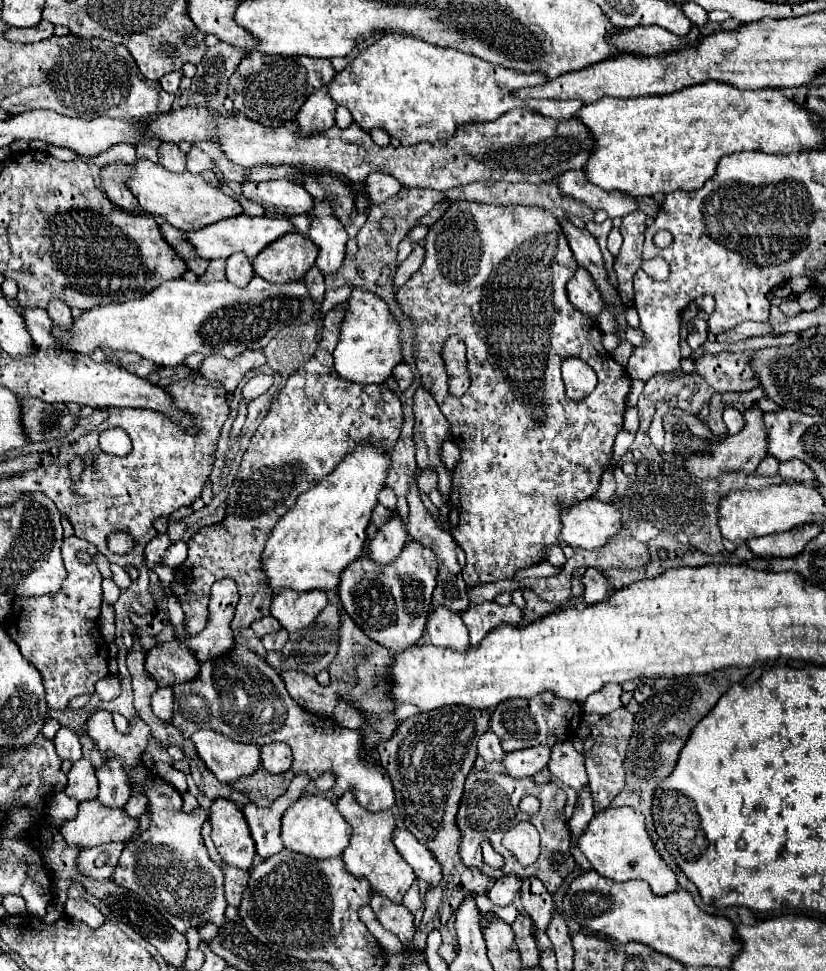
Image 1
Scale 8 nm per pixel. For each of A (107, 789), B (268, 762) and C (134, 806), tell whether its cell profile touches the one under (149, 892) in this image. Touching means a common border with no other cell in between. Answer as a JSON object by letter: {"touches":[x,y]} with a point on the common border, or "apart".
{"A":{"touches":[123,770]},"B":"apart","C":{"touches":[144,797]}}

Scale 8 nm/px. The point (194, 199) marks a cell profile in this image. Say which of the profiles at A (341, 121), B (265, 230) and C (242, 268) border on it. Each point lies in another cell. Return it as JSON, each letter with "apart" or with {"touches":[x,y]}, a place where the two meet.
{"A":"apart","B":{"touches":[213,223]},"C":"apart"}

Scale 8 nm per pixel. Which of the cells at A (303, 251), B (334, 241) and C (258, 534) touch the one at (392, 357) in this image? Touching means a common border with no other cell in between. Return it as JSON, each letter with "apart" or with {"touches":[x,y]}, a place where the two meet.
{"A":"apart","B":"apart","C":{"touches":[333,357]}}

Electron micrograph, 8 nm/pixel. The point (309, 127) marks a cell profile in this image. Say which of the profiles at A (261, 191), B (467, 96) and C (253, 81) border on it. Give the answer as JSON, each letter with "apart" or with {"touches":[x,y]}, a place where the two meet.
{"A":"apart","B":{"touches":[331,97]},"C":{"touches":[306,100]}}

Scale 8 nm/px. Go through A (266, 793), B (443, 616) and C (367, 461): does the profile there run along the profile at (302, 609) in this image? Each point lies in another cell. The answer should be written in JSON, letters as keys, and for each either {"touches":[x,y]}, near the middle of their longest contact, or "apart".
{"A":"apart","B":"apart","C":{"touches":[302,591]}}

